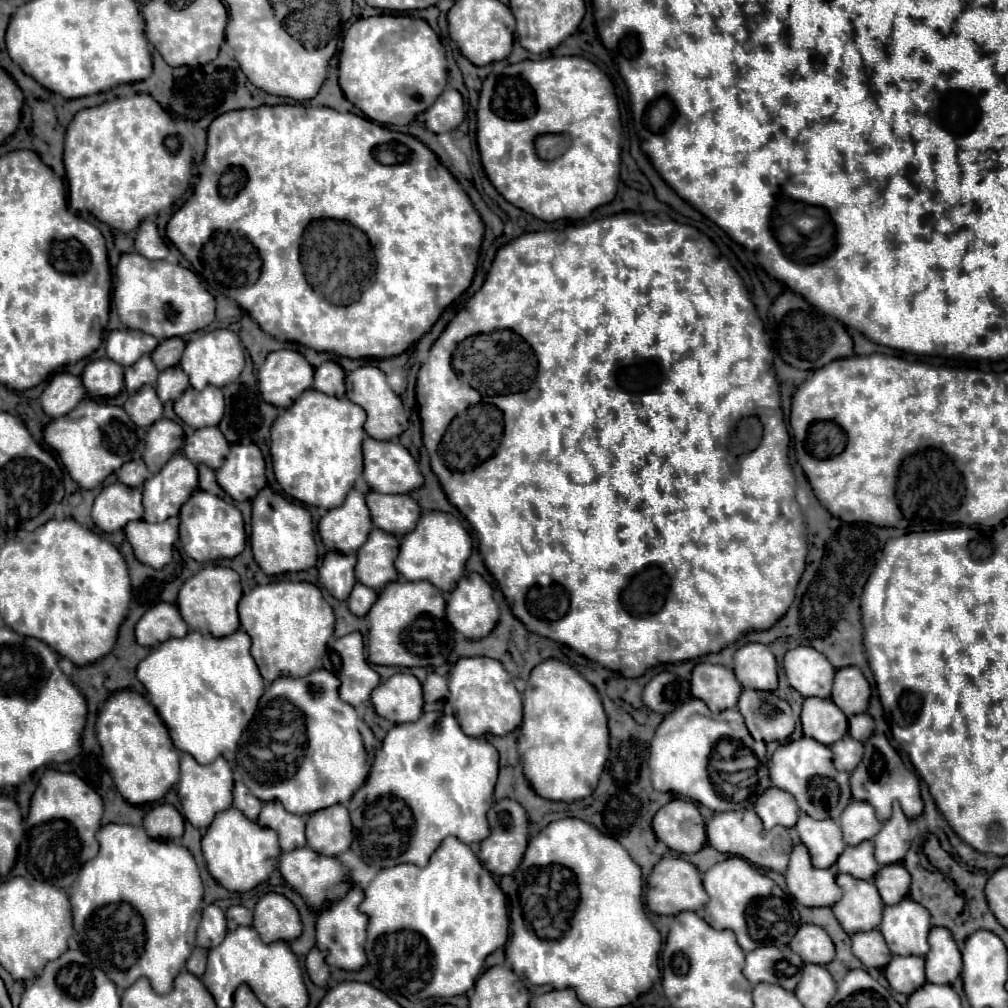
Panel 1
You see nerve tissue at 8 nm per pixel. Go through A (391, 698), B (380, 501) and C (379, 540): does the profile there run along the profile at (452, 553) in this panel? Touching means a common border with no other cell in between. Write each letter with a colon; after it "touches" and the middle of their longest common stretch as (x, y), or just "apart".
A: apart
B: touches (413, 526)
C: touches (395, 559)

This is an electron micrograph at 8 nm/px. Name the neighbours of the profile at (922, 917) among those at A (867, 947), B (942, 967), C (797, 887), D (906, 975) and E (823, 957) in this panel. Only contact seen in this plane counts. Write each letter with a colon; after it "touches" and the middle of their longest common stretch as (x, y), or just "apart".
A: touches (885, 941)
B: touches (927, 942)
C: apart
D: touches (909, 954)
E: apart

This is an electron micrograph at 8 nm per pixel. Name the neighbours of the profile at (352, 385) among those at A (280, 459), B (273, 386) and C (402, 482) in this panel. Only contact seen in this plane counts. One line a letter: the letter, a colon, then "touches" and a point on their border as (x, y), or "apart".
A: touches (364, 412)
B: apart
C: touches (382, 440)

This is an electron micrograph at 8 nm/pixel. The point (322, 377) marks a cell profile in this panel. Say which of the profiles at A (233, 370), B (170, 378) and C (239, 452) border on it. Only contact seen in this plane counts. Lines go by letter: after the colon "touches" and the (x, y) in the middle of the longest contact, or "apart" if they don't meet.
A: apart
B: apart
C: apart

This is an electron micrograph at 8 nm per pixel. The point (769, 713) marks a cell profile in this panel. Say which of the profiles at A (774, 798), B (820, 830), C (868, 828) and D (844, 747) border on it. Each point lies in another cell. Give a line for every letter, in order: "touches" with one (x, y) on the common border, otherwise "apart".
A: apart
B: apart
C: apart
D: apart

